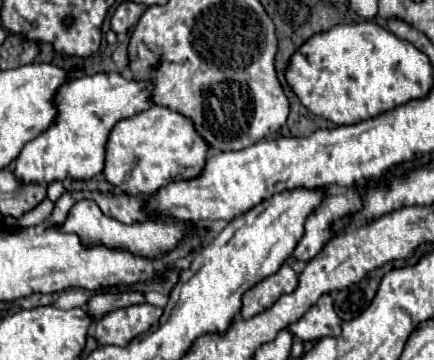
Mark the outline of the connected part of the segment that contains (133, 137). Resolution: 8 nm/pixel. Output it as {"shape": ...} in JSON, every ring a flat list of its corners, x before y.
{"shape":[[151,105,115,123,105,147,103,175,111,185,121,187,129,195,155,193,155,189,167,185,167,181,195,177,205,165,205,153,207,145,195,137,195,129,191,129,187,117,179,117,179,113,171,113,171,109,163,109,161,105]]}

